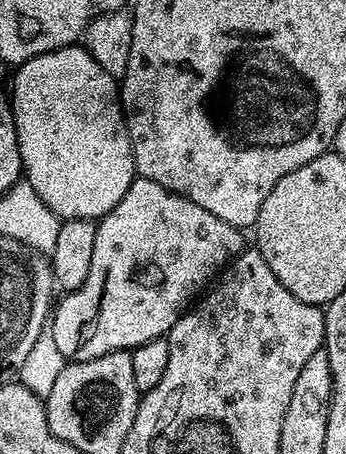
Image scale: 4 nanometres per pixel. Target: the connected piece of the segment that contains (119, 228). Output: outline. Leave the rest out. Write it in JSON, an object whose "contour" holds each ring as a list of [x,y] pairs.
{"contour":[[[134,179],[127,194],[123,194],[117,205],[97,224],[95,250],[91,250],[91,271],[87,274],[87,282],[83,282],[83,286],[74,292],[64,293],[60,297],[61,305],[59,300],[52,309],[51,331],[55,346],[59,346],[59,354],[63,354],[69,362],[90,360],[108,352],[132,350],[143,342],[165,336],[177,319],[206,291],[219,270],[241,255],[246,247],[241,236],[244,236],[242,229],[223,222],[223,218],[215,218],[215,214],[203,210],[203,206],[191,202],[186,196],[168,192],[159,186],[159,182]]]}

